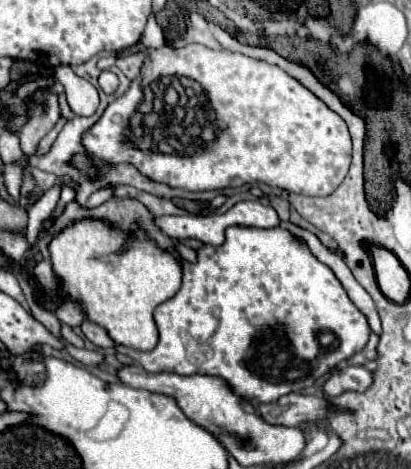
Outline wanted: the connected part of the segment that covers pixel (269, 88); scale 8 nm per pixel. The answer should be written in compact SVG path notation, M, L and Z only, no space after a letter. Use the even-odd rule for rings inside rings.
M188 44L188 46L184 46L184 48L172 48L172 46L162 46L162 48L156 48L156 50L150 50L150 52L148 52L148 58L146 58L146 60L144 60L144 64L142 64L142 70L140 70L140 76L136 76L136 78L134 78L134 80L132 80L132 84L130 84L130 88L128 88L128 90L126 90L126 94L124 94L124 96L120 96L120 98L116 98L116 100L114 100L114 102L112 102L112 104L110 104L110 106L108 106L108 108L106 108L106 110L104 110L104 114L102 114L102 116L100 116L100 120L98 120L98 122L96 122L96 124L94 124L94 126L92 126L92 128L90 128L90 130L88 130L88 132L86 132L86 134L84 134L84 138L82 138L82 142L84 142L84 148L86 148L86 150L88 150L88 152L90 152L90 154L92 154L92 158L94 158L94 162L96 162L96 166L98 166L98 168L100 168L100 166L114 166L114 164L120 164L120 162L132 162L132 164L134 164L134 166L138 166L138 168L140 168L140 170L142 170L142 172L144 172L144 174L146 174L146 176L150 176L150 178L152 178L152 180L156 180L156 182L166 182L166 184L170 184L170 186L172 186L172 188L186 188L186 190L194 190L194 192L196 192L196 190L218 190L218 188L226 188L226 186L242 186L242 184L246 184L246 182L264 182L264 184L268 184L268 186L276 186L276 188L282 188L282 190L288 190L288 192L296 192L296 194L304 194L304 196L328 196L328 194L332 194L332 192L334 192L334 190L336 190L336 188L338 188L338 186L340 186L340 182L342 182L342 180L344 180L344 178L346 178L346 174L348 174L348 166L350 166L350 158L352 158L352 142L350 142L350 134L348 134L348 126L346 126L346 122L344 122L344 120L342 120L342 118L340 118L340 116L338 116L338 114L336 114L336 112L334 112L334 110L328 110L328 106L324 106L324 102L320 102L320 98L316 98L316 94L312 94L312 92L310 92L310 90L308 90L308 88L306 88L306 86L300 86L300 82L296 82L296 78L292 78L292 76L290 76L290 74L288 74L288 72L284 72L284 70L280 70L280 66L272 66L272 64L268 64L268 62L264 62L264 60L256 60L256 58L250 58L250 56L246 56L246 54L238 54L238 52L236 52L236 54L234 54L234 52L228 52L228 50L212 50L212 48L208 48L208 46L202 46L202 44ZM172 76L174 76L174 78L184 78L184 77L186 77L186 80L190 80L190 79L192 79L192 80L195 80L195 81L196 81L196 82L200 82L200 86L204 86L204 106L202 106L202 100L200 100L200 104L198 104L198 106L200 106L200 108L196 108L196 120L168 120L168 118L166 118L166 116L162 116L162 120L160 120L160 118L158 118L158 116L148 116L148 88L150 88L150 84L148 84L148 82L152 82L152 78L158 78L158 80L162 80L162 78L172 78ZM208 102L212 102L212 110L216 110L216 122L224 122L224 134L220 134L220 138L216 138L216 132L218 132L218 126L216 126L216 124L214 124L214 122L212 122L212 120L210 120L210 114L208 114L208 110L210 110L210 108L208 108ZM128 118L132 118L132 122L130 122L130 124L132 124L132 126L134 126L134 128L130 128L130 138L132 138L132 140L134 140L134 144L136 144L136 146L146 146L146 148L148 148L148 150L152 150L152 152L160 152L160 154L148 154L148 150L136 150L136 146L128 146L128 142L124 142L124 126L128 126ZM168 154L178 154L178 156L192 156L192 158L168 158Z

